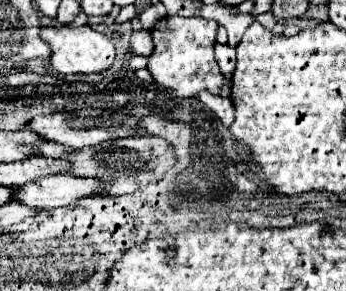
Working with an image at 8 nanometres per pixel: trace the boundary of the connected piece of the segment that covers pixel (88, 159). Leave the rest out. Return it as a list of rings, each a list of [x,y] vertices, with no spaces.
[[[129,136],[119,138],[115,142],[105,142],[99,146],[87,146],[87,148],[67,148],[55,142],[43,142],[35,146],[35,156],[47,156],[47,158],[63,158],[71,164],[69,172],[77,178],[99,178],[103,182],[103,194],[107,196],[123,196],[125,192],[135,192],[149,182],[155,182],[175,164],[173,148],[163,138],[153,136]]]

